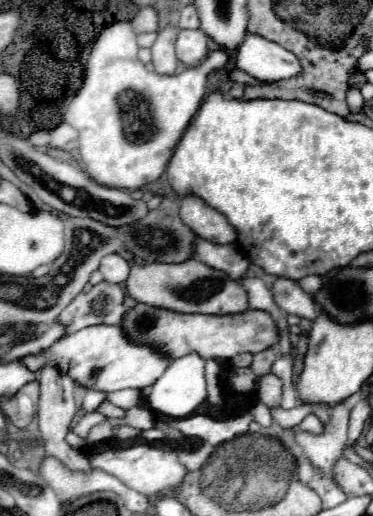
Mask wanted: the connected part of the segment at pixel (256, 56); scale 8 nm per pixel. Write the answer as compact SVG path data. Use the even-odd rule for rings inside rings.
M246 34L236 52L236 68L258 80L284 80L300 74L300 62L280 44L258 34Z

